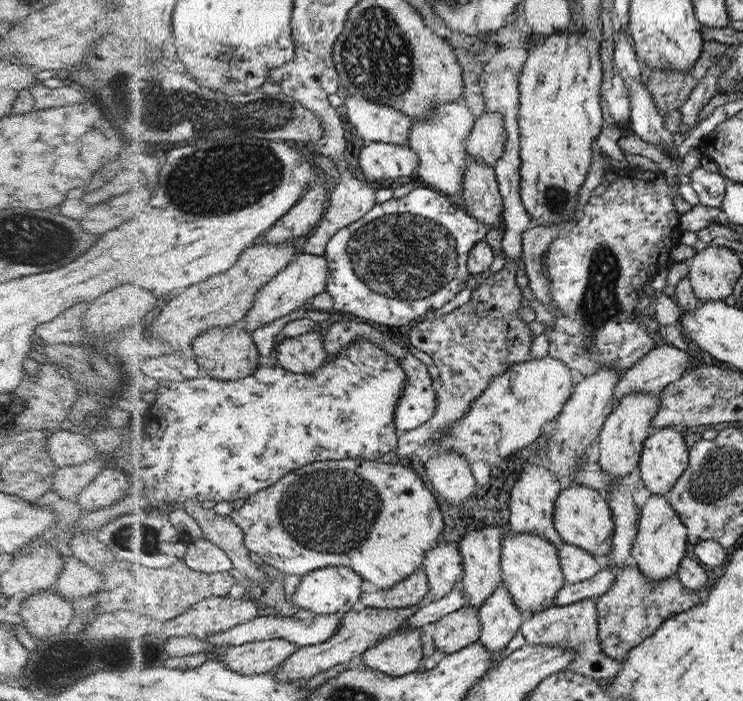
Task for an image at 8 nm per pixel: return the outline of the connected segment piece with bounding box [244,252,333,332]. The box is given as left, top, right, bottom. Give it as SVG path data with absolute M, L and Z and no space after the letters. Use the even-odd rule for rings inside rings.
M303 252L298 255L278 276L274 277L259 294L254 309L248 313L244 324L252 332L278 320L284 318L298 308L310 307L313 298L318 294L329 292L329 282L331 282L332 267L328 257Z

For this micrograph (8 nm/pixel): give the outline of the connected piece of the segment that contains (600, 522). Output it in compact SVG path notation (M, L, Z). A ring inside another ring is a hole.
M578 484L565 488L555 500L554 521L555 528L559 529L565 543L586 549L596 556L597 560L603 562L614 548L615 524L612 524L612 514L606 500L594 488Z

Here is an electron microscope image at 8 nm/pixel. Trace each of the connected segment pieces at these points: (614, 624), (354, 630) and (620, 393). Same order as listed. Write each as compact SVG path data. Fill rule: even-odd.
M631 561L597 603L599 641L602 642L603 651L622 664L628 652L654 635L667 618L694 608L701 602L702 598L696 591L684 586L677 576L652 581Z
M429 590L427 595L417 605L412 605L410 608L390 610L367 607L361 612L350 611L343 615L342 628L338 630L338 634L332 640L324 642L324 644L300 648L296 652L296 655L290 657L282 667L275 671L279 674L281 681L310 680L316 674L326 672L326 670L330 670L330 668L334 668L334 666L338 666L339 664L358 661L363 658L368 650L375 648L380 643L380 639L384 639L388 634L399 630L402 624L407 622L416 610L420 610L420 608L430 604L432 601L433 596Z
M660 345L621 374L614 391L615 406L622 397L631 392L650 392L658 395L667 384L680 380L688 369L690 358L687 351L674 345Z

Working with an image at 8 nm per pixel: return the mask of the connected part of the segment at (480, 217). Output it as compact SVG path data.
M467 156L468 168L464 174L464 188L460 202L476 221L484 224L487 230L502 227L506 230L503 219L503 196L493 167Z

